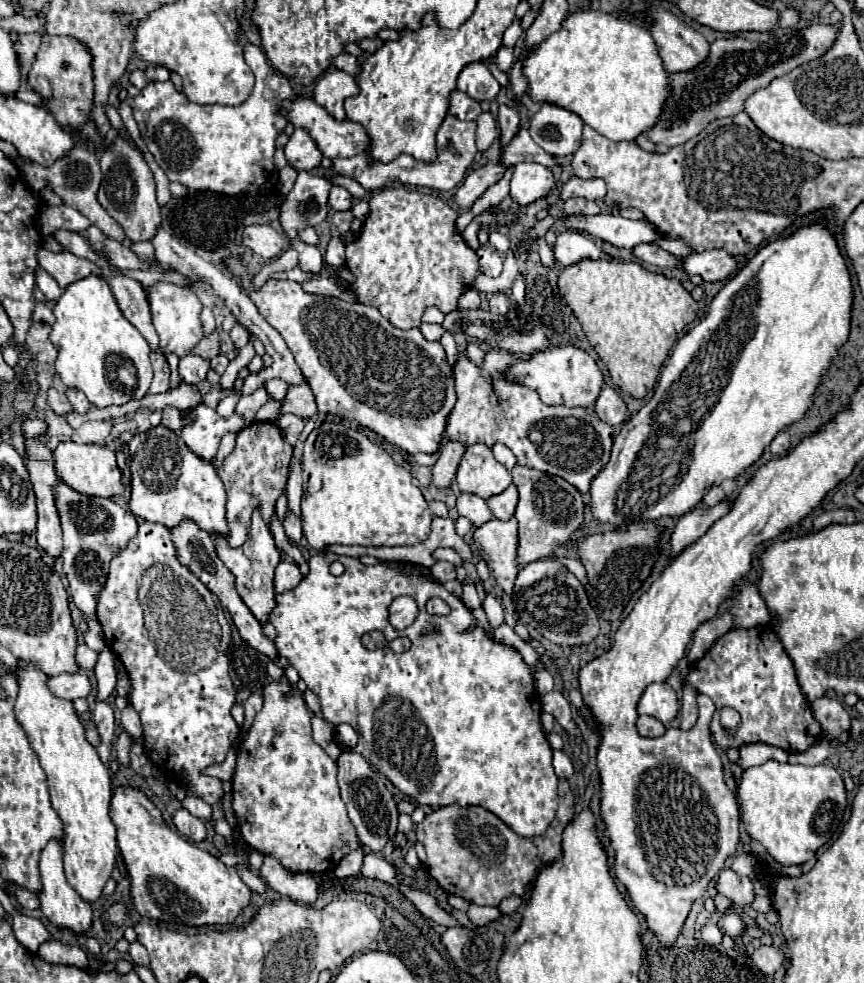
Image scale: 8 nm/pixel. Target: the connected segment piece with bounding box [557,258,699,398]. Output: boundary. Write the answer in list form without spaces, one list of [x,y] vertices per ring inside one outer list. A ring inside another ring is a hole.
[[[619,258],[579,260],[561,270],[557,284],[559,284],[559,294],[571,306],[573,314],[581,322],[591,346],[605,362],[611,380],[625,394],[633,398],[645,398],[647,392],[651,392],[661,372],[661,366],[669,356],[669,350],[675,344],[679,332],[697,318],[697,310],[699,310],[697,302],[691,298],[691,294],[685,290],[685,286],[679,280],[649,272],[639,262],[623,262]]]

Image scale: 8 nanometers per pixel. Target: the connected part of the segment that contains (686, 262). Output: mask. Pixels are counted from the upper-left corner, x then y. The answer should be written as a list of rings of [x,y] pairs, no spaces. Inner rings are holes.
[[[709,250],[701,254],[691,254],[683,258],[681,262],[683,270],[689,276],[699,274],[703,276],[705,282],[717,282],[717,280],[729,278],[729,274],[737,270],[737,264],[739,264],[739,258],[727,254],[725,250]]]

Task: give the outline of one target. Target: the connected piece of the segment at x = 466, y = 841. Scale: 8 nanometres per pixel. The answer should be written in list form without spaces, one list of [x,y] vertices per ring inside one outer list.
[[[565,778],[559,780],[559,810],[545,836],[523,838],[481,806],[443,806],[417,824],[417,840],[427,850],[425,866],[439,886],[479,906],[499,906],[507,896],[521,896],[541,868],[561,858],[561,834],[573,820],[573,794]]]

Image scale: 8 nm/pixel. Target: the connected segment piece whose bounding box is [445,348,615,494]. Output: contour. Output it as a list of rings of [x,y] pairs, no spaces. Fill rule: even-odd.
[[[489,348],[483,362],[477,366],[473,364],[465,354],[457,356],[455,368],[453,368],[453,380],[455,380],[455,392],[457,402],[447,418],[445,434],[447,440],[461,442],[463,446],[473,446],[477,442],[485,446],[493,446],[497,442],[505,444],[513,454],[517,456],[517,462],[535,468],[547,474],[555,474],[565,478],[569,484],[573,484],[581,494],[589,492],[589,484],[593,476],[609,462],[609,452],[613,446],[613,434],[615,428],[603,422],[593,408],[567,408],[567,406],[547,406],[541,402],[539,394],[527,386],[521,386],[513,380],[505,378],[505,370],[511,368],[521,358],[509,350],[503,348]]]

